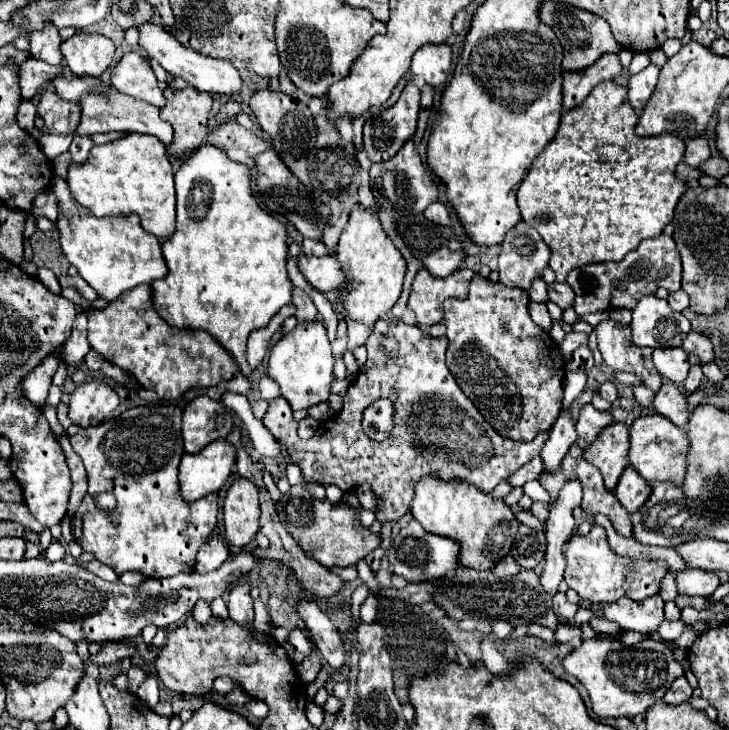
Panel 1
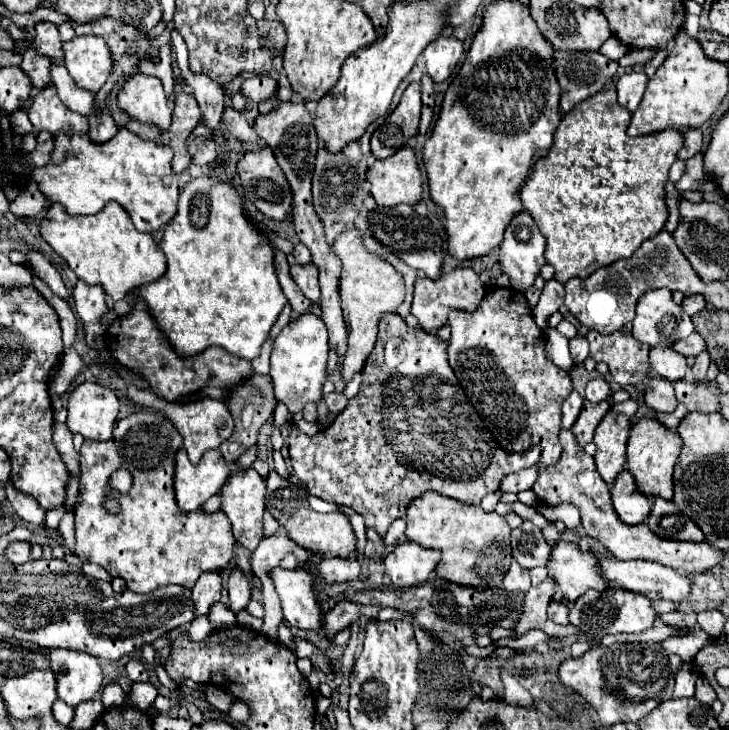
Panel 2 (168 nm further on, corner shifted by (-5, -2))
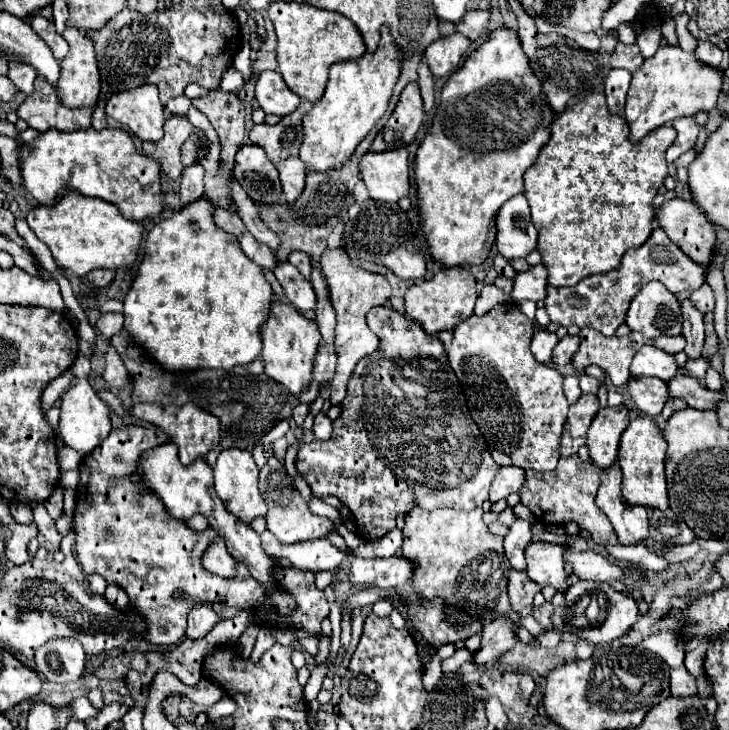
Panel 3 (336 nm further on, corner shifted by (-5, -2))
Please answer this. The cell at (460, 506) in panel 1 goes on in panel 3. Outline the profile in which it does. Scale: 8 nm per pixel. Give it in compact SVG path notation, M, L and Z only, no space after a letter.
M414 508L406 514L402 552L416 562L414 586L420 598L432 600L440 596L448 604L470 612L484 622L490 622L500 614L516 620L518 614L512 612L506 594L510 564L504 556L504 538L494 536L488 530L482 514L482 508L470 512L452 508L436 508L428 512Z

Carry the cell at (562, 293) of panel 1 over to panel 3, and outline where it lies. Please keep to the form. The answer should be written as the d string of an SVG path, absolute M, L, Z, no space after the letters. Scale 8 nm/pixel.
M542 264L532 266L528 272L518 272L518 276L514 278L514 288L510 298L514 302L520 300L544 300L546 296L546 288L548 288L548 272Z

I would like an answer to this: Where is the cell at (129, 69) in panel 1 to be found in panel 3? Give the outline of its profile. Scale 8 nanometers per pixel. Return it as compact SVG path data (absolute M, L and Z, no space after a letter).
M142 84L140 88L132 88L132 90L124 90L114 94L108 104L106 104L106 114L110 118L114 118L116 122L120 122L126 130L134 132L138 138L142 140L160 140L164 130L164 106L158 100L158 88L154 84Z

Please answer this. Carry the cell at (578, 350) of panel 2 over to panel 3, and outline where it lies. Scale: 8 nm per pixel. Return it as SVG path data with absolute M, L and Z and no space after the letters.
M564 336L558 342L558 346L554 348L554 364L558 364L558 366L570 364L576 348L580 348L580 338L578 336Z

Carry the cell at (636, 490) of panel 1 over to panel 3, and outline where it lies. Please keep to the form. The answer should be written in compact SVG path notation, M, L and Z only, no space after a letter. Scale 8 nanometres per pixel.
M614 462L602 470L600 478L596 504L612 522L618 540L622 544L638 544L649 538L648 510L640 508L640 504L624 504L624 496L620 496L620 466Z

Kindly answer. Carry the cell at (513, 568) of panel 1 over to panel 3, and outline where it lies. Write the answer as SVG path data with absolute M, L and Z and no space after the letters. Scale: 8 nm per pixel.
M510 570L508 596L510 596L510 606L514 612L520 612L526 606L530 606L534 594L538 594L538 592L540 592L540 586L534 580L530 580L526 572Z

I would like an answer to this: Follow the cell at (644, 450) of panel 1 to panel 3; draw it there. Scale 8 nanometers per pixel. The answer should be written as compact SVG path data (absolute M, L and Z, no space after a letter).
M650 416L634 418L622 434L618 462L622 468L622 494L630 504L642 504L648 508L668 508L668 494L666 494L666 476L664 476L664 454L668 444L664 444L662 430Z

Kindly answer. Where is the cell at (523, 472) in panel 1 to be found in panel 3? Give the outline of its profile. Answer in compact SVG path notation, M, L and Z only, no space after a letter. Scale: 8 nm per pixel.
M500 468L492 488L490 488L490 500L498 502L500 498L506 498L512 492L518 492L524 484L524 470L520 468Z

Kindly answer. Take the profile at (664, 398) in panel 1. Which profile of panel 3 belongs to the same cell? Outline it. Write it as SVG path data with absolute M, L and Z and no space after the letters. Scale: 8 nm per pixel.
M630 378L628 392L636 402L636 408L648 416L658 416L668 402L668 382L656 378Z

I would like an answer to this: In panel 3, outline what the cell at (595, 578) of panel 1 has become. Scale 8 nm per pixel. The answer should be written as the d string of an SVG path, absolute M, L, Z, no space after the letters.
M532 542L526 548L526 574L540 586L552 586L558 592L568 590L568 574L564 570L564 548L552 542Z

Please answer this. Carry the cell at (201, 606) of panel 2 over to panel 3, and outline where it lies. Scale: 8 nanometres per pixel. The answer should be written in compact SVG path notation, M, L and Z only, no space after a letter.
M194 604L194 608L188 614L188 630L186 636L196 640L204 638L222 619L212 608L212 604Z

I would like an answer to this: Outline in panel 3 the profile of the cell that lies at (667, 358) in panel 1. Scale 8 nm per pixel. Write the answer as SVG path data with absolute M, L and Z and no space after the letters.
M644 344L640 348L640 352L634 356L630 370L632 370L632 376L656 376L656 378L668 382L668 380L672 380L672 376L676 376L678 364L672 354L660 350L652 344Z

